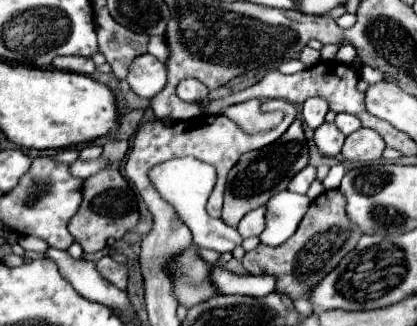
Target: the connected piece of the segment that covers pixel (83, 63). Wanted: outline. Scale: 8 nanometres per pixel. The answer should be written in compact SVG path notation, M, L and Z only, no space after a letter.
M56 56L52 60L52 66L58 70L78 72L78 74L86 74L86 76L90 76L96 70L92 58L84 58L84 56Z

